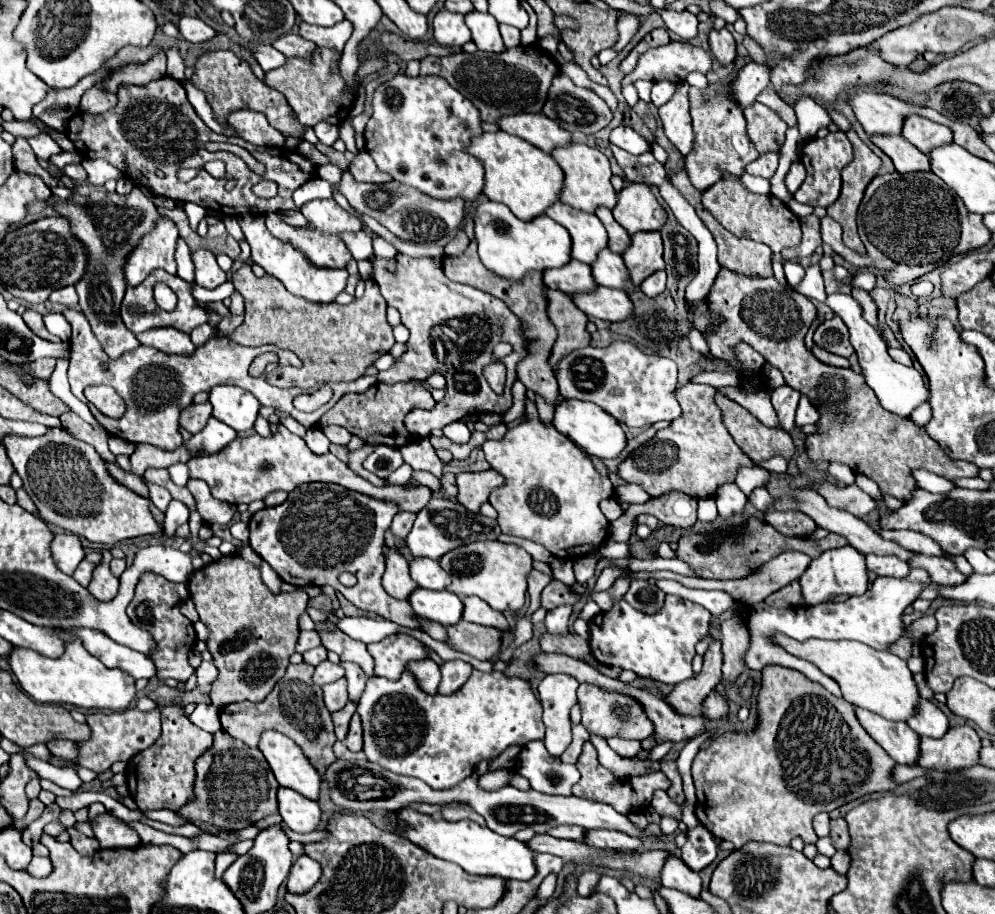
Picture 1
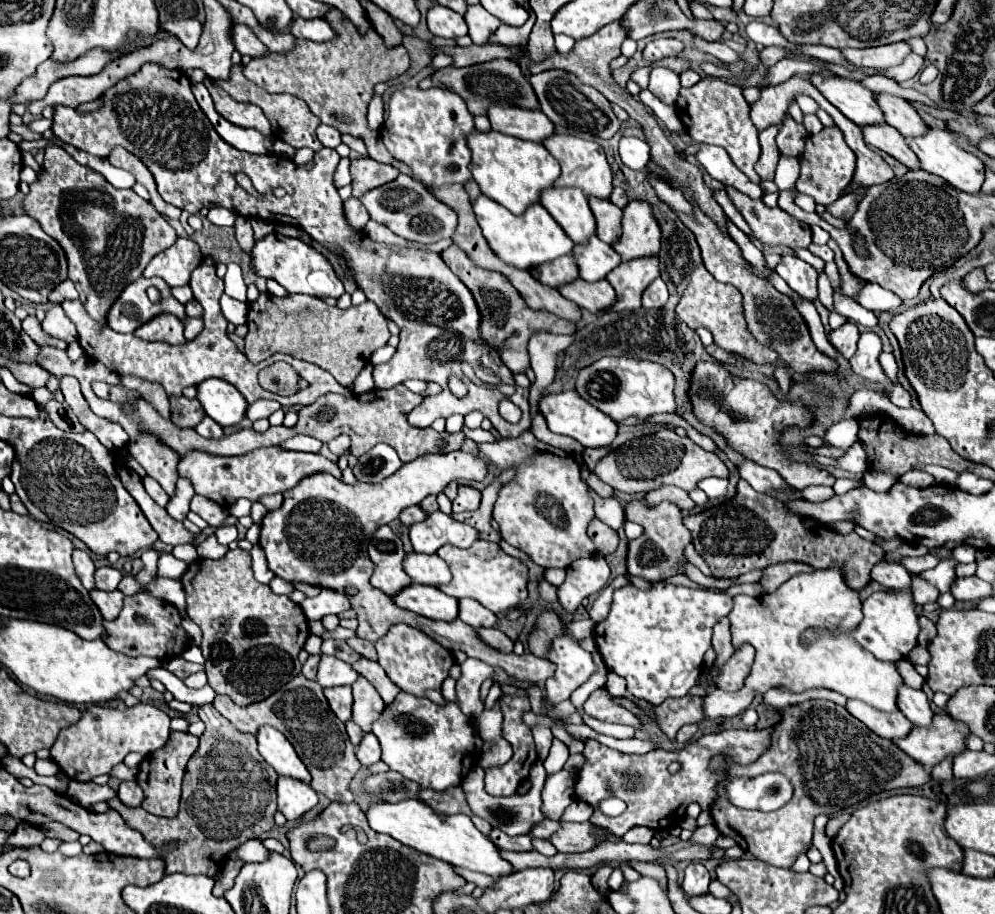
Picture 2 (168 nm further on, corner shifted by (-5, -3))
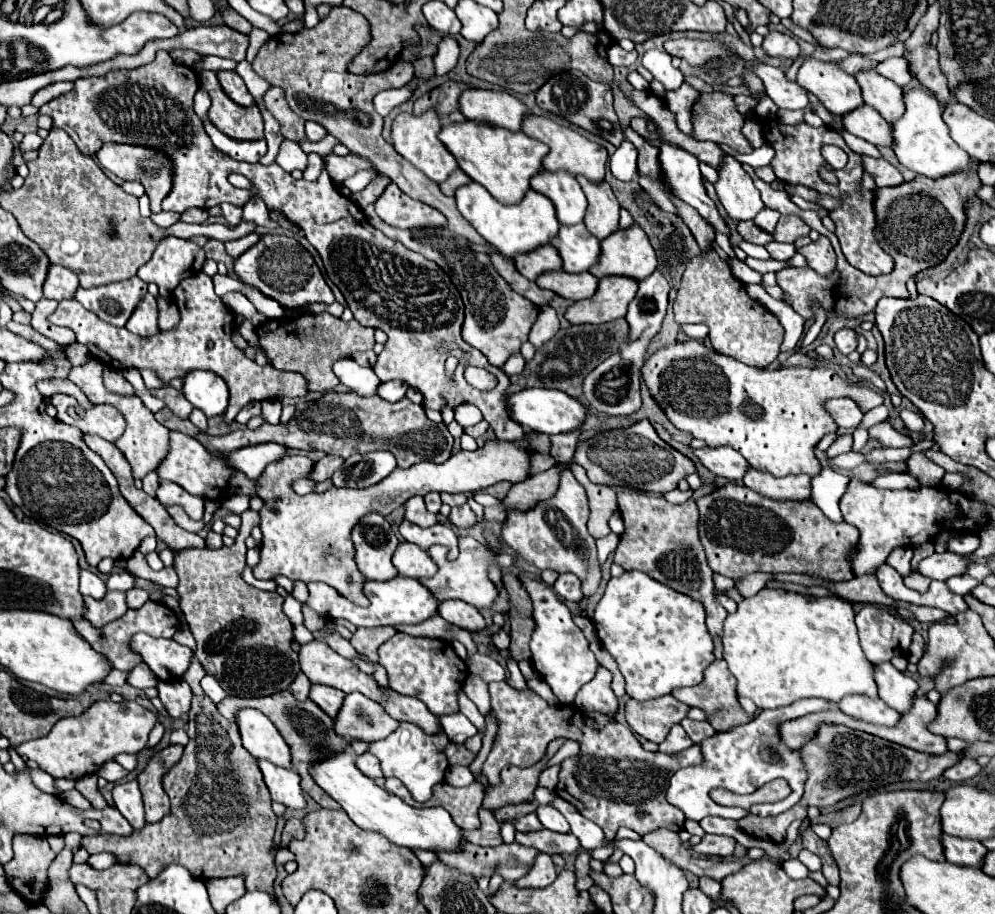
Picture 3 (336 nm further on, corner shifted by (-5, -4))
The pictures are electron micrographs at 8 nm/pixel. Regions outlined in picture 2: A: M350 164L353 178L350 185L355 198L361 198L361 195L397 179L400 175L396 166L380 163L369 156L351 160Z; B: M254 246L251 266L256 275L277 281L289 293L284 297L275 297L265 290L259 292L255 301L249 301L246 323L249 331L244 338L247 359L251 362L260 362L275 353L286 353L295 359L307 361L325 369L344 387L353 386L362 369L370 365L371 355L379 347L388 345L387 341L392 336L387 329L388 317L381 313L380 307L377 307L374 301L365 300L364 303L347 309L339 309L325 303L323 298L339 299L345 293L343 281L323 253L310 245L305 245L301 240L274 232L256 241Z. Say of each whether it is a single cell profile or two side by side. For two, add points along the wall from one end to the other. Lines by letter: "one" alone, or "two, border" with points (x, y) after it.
A: one
B: two, border (289, 293), (295, 292), (322, 298)

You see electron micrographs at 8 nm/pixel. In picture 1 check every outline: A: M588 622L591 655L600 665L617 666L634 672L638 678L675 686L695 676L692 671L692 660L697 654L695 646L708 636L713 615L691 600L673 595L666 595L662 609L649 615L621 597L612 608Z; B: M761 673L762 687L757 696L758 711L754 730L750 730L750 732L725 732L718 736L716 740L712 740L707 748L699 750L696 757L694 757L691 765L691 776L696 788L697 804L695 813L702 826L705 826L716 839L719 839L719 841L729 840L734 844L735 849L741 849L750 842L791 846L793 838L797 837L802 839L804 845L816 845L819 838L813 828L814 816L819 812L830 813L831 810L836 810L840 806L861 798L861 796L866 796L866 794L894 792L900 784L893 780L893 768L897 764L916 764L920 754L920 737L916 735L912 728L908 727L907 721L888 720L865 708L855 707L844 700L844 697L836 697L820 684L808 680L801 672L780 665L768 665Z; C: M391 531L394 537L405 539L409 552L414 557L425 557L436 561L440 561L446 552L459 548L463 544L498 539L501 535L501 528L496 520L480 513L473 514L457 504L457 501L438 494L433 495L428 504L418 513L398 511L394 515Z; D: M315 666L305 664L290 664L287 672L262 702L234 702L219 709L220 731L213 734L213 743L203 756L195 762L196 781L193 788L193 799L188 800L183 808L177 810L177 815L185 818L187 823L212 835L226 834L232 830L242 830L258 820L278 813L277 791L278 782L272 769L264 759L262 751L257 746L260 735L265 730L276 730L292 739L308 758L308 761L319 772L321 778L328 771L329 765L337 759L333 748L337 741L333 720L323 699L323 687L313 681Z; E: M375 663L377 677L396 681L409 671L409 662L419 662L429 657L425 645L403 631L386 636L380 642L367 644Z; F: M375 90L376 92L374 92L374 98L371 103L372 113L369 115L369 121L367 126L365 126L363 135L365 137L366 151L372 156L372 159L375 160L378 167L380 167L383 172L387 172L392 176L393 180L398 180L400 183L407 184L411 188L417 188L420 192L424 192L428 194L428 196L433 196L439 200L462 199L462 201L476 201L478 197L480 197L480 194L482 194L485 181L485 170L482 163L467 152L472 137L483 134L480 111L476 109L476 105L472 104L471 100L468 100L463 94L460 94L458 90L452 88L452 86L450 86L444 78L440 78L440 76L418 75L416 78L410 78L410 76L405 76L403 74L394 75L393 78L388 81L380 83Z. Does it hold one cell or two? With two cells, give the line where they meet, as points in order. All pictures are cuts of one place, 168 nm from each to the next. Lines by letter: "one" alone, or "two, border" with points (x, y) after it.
A: one
B: two, border (855, 707), (856, 718), (863, 729), (897, 763)
C: two, border (417, 513), (411, 526), (405, 538)
D: two, border (220, 729), (244, 741), (250, 747), (256, 748)
E: one
F: one

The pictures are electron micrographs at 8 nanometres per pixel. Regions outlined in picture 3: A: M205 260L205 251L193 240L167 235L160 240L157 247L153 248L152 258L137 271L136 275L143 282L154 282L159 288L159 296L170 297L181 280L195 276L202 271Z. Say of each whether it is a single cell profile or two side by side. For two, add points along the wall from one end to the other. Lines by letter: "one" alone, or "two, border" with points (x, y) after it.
A: one

